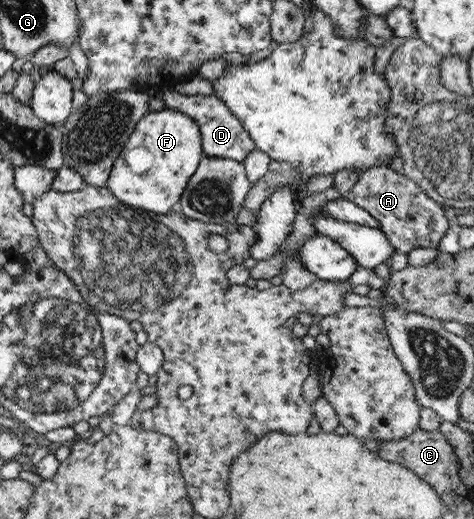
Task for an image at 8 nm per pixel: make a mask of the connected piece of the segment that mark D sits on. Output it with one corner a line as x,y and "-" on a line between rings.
162,90
159,93
162,102
167,108
178,110
192,118
198,124
200,130
202,152
206,157
232,158
236,162
242,163
249,152
255,149
255,143
248,136
248,133
237,120
228,107
216,95
181,95
176,90

